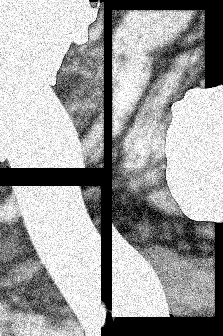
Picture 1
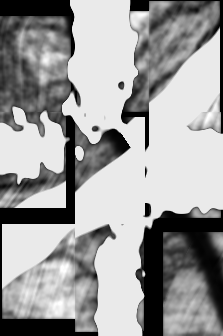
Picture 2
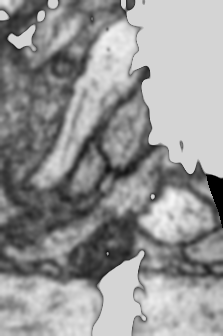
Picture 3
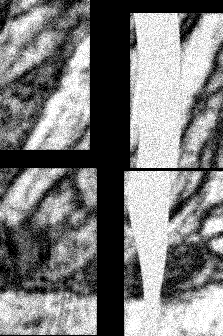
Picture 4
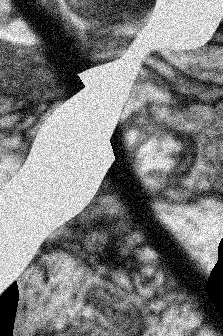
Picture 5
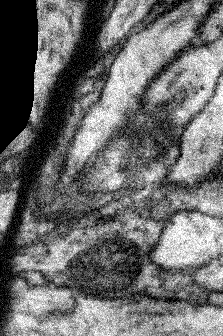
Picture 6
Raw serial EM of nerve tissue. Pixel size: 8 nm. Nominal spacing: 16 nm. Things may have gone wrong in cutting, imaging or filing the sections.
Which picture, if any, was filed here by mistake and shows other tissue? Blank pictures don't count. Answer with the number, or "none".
5

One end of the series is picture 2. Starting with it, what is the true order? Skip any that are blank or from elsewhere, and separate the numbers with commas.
2, 6, 3, 4, 1

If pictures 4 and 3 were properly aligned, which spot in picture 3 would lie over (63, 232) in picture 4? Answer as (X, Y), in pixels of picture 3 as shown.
(94, 203)

